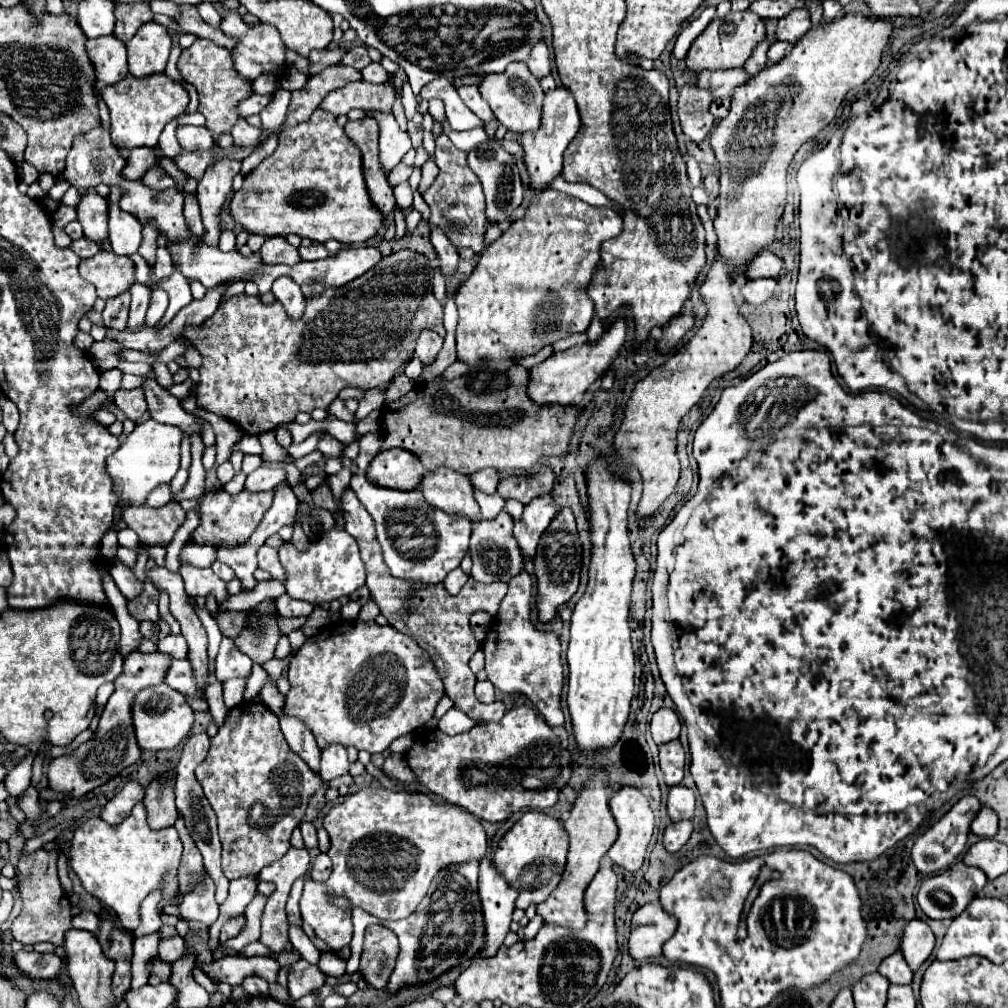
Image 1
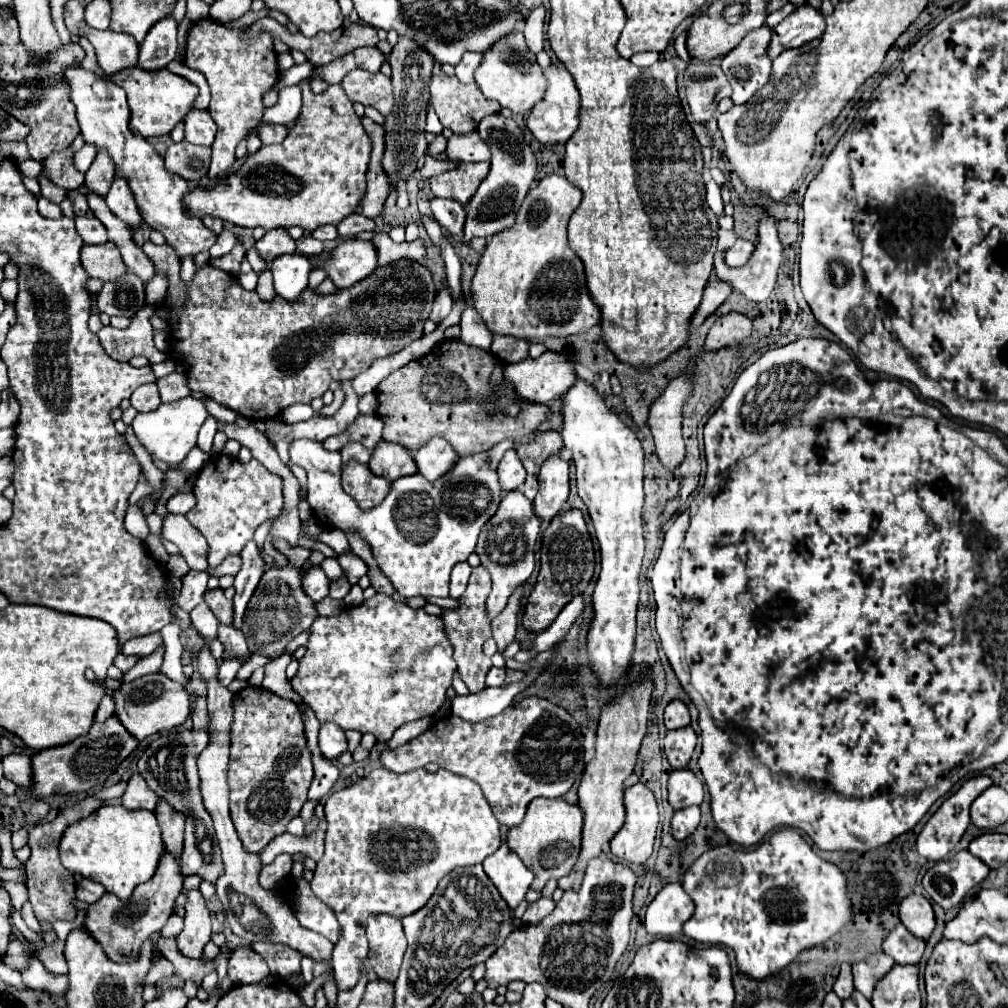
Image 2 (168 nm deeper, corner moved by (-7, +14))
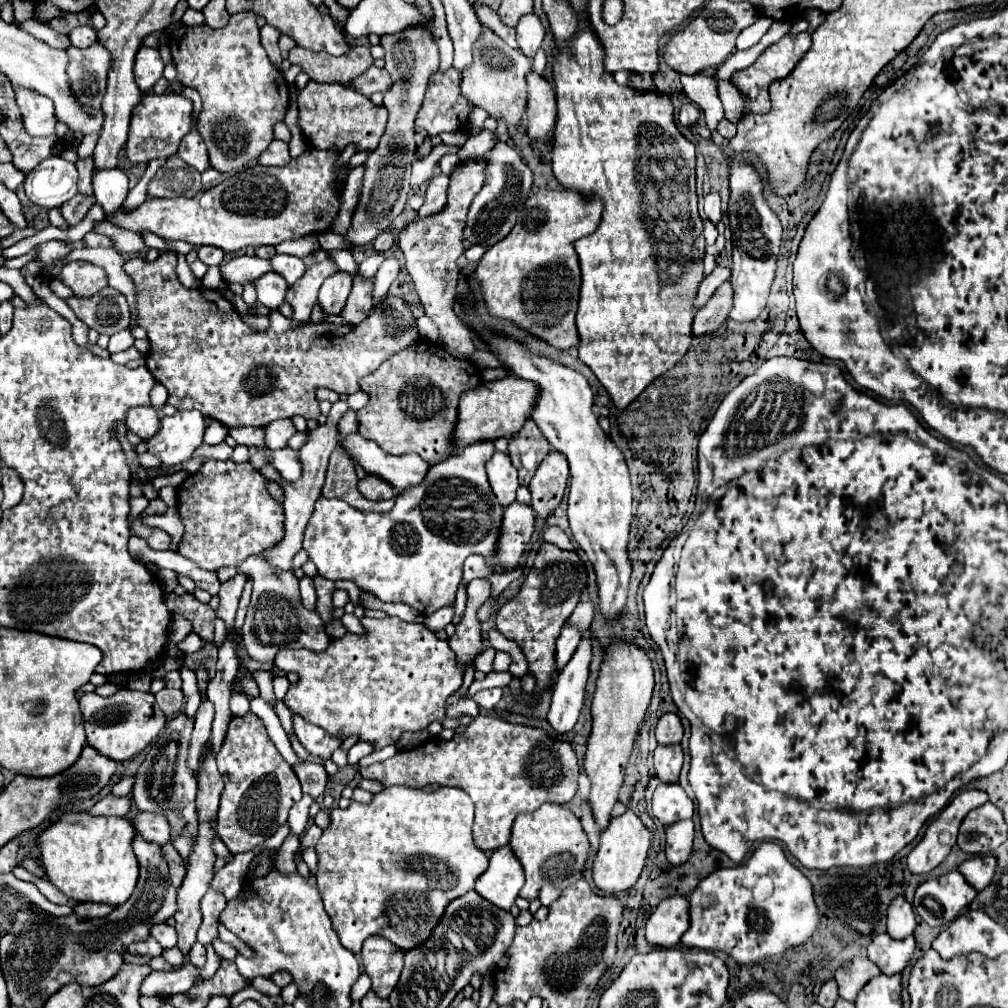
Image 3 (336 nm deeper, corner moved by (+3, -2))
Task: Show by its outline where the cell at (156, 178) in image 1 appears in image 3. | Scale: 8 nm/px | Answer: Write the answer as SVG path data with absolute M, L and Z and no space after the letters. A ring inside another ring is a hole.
M198 248L198 258L206 264L206 266L218 266L222 264L226 252L220 248Z

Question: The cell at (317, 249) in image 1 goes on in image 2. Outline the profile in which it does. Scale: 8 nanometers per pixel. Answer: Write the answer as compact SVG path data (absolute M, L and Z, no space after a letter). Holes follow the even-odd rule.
M302 236L300 240L296 240L296 252L298 254L306 254L306 256L318 256L324 250L324 242L316 240L314 236Z

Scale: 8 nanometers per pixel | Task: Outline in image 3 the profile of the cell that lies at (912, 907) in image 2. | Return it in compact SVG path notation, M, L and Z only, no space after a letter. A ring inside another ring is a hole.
M896 896L888 906L888 934L896 940L912 936L916 928L916 914L904 896Z

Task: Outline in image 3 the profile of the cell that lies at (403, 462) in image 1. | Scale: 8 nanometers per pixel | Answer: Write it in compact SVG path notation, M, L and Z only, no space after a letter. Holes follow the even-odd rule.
M366 476L364 480L358 482L358 490L364 498L368 500L388 500L388 498L394 498L394 488L380 480L378 476Z

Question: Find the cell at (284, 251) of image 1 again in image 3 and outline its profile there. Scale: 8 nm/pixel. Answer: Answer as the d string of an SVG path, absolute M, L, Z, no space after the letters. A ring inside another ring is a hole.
M238 256L220 266L220 274L228 284L248 284L270 270L270 262L258 256Z

